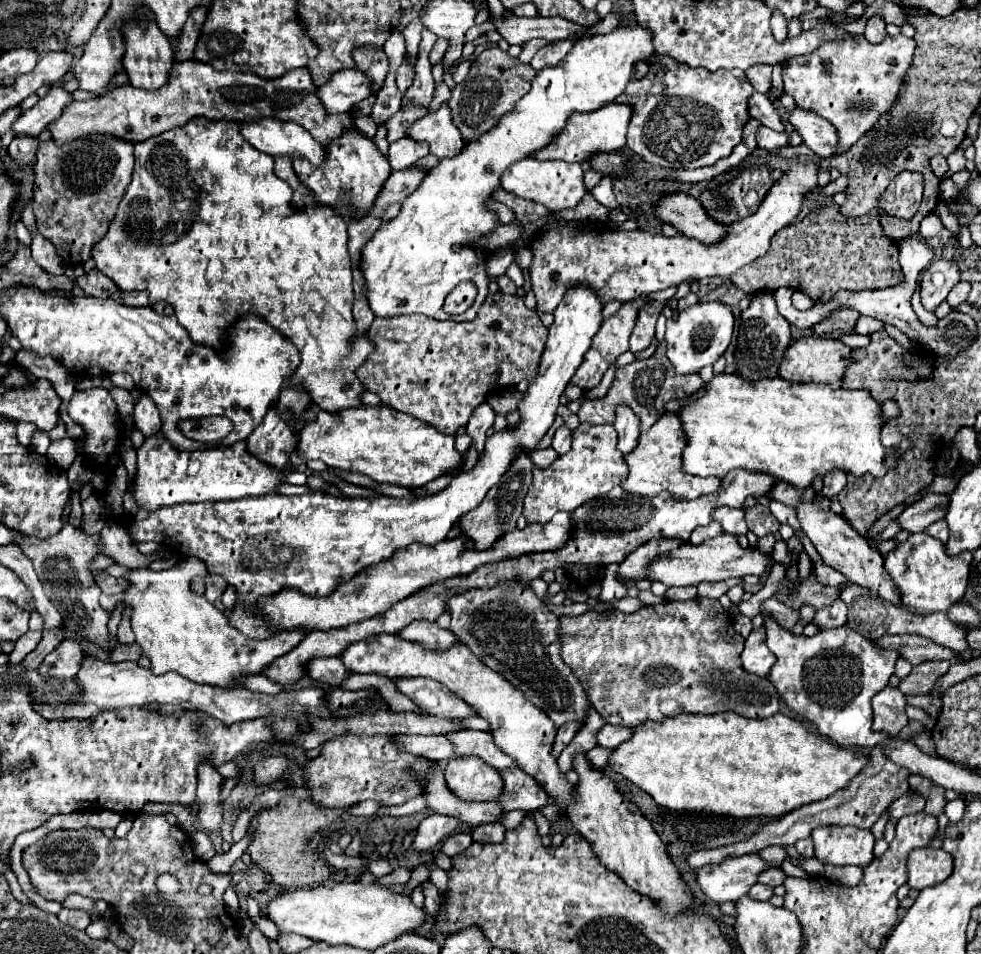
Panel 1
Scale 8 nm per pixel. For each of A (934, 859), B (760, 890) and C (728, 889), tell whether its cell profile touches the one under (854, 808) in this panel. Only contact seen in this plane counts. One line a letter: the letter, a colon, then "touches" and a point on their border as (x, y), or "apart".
A: apart
B: apart
C: touches (725, 859)

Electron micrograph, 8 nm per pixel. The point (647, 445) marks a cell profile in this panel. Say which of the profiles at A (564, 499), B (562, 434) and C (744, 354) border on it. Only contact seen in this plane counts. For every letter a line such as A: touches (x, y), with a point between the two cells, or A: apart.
A: touches (627, 469)
B: apart
C: apart

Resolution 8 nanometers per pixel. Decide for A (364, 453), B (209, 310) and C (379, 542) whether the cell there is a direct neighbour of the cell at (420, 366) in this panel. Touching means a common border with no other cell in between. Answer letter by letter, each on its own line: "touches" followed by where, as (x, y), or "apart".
A: touches (418, 419)
B: touches (362, 362)
C: touches (540, 356)

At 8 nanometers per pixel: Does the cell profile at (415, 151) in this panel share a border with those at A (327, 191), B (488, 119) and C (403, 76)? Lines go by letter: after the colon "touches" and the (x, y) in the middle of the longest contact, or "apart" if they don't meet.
A: touches (389, 163)
B: apart
C: apart

